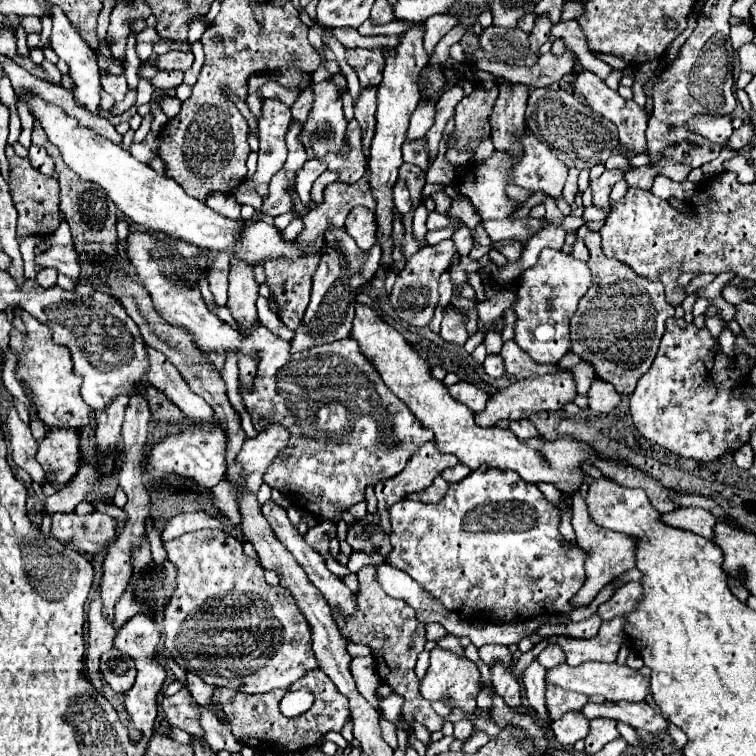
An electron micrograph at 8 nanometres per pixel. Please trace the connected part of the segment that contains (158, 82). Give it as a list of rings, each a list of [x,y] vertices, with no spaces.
[[[158,72],[150,84],[154,86],[154,90],[168,90],[168,88],[178,88],[182,84],[182,72]]]

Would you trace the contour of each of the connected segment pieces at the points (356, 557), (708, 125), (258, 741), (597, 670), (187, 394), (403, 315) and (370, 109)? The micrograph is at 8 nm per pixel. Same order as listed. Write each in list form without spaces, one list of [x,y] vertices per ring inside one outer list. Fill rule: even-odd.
[[[354,552],[354,554],[350,556],[350,560],[348,560],[348,570],[356,574],[362,566],[366,566],[366,564],[380,564],[380,562],[382,562],[382,560],[380,560],[380,556],[376,556],[376,554],[366,556],[366,554]]]
[[[696,114],[686,122],[686,128],[694,134],[700,134],[716,144],[726,144],[730,132],[732,132],[732,124],[730,124],[730,116],[710,116],[710,114]]]
[[[318,668],[310,670],[306,672],[306,676],[302,676],[298,682],[290,686],[290,690],[298,690],[298,688],[308,688],[316,698],[314,706],[306,712],[306,716],[298,716],[298,718],[286,718],[278,710],[278,704],[286,694],[286,690],[272,690],[268,694],[240,694],[228,688],[216,688],[214,700],[222,706],[222,710],[228,716],[226,726],[242,744],[256,750],[266,750],[266,752],[272,750],[280,754],[302,752],[318,744],[328,732],[342,732],[350,716],[348,716],[348,700],[340,696],[338,688],[332,684],[332,680],[328,680],[328,676],[324,676],[322,670]]]
[[[584,662],[576,668],[568,666],[568,664],[560,664],[552,670],[548,670],[548,682],[554,686],[560,686],[564,690],[574,690],[586,696],[592,694],[600,694],[604,696],[608,702],[620,702],[620,700],[628,700],[628,702],[644,702],[646,694],[648,694],[648,678],[642,676],[638,670],[626,668],[626,666],[618,666],[618,664],[606,664],[606,662]],[[630,694],[636,694],[634,698],[630,698]]]
[[[146,346],[148,358],[150,358],[150,368],[148,368],[148,382],[154,384],[158,390],[162,390],[188,418],[196,420],[196,422],[208,422],[212,420],[214,412],[212,408],[208,408],[208,404],[204,404],[204,398],[196,396],[188,384],[184,382],[184,378],[180,376],[180,372],[176,370],[176,366],[158,350]]]
[[[442,240],[436,246],[426,246],[418,254],[414,254],[404,270],[398,272],[396,284],[390,292],[390,302],[394,312],[402,322],[408,322],[414,328],[424,328],[434,316],[434,310],[438,306],[438,280],[450,266],[450,258],[456,254],[456,244],[452,240]]]
[[[378,86],[362,88],[360,96],[354,102],[354,118],[360,122],[360,128],[364,130],[364,152],[366,152],[366,156],[368,156],[368,146],[370,146],[374,122],[376,122],[376,88]]]

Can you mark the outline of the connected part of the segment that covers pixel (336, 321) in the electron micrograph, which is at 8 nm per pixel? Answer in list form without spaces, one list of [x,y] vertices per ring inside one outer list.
[[[332,228],[330,232],[326,232],[324,244],[326,244],[324,256],[314,272],[312,300],[306,308],[300,328],[296,328],[296,336],[292,340],[292,352],[350,336],[358,288],[364,286],[376,274],[382,260],[382,250],[378,244],[370,252],[360,252],[356,248],[356,242],[346,234],[346,230]]]

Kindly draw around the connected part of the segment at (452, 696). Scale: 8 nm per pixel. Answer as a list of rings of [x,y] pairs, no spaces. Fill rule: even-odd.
[[[434,648],[430,652],[430,668],[428,668],[426,676],[420,680],[420,694],[428,702],[440,700],[448,708],[452,708],[452,710],[458,708],[466,716],[472,716],[476,710],[478,692],[480,692],[480,672],[474,666],[474,662],[470,662],[468,658],[456,660],[456,656],[452,656],[452,652],[444,652],[442,648]]]

